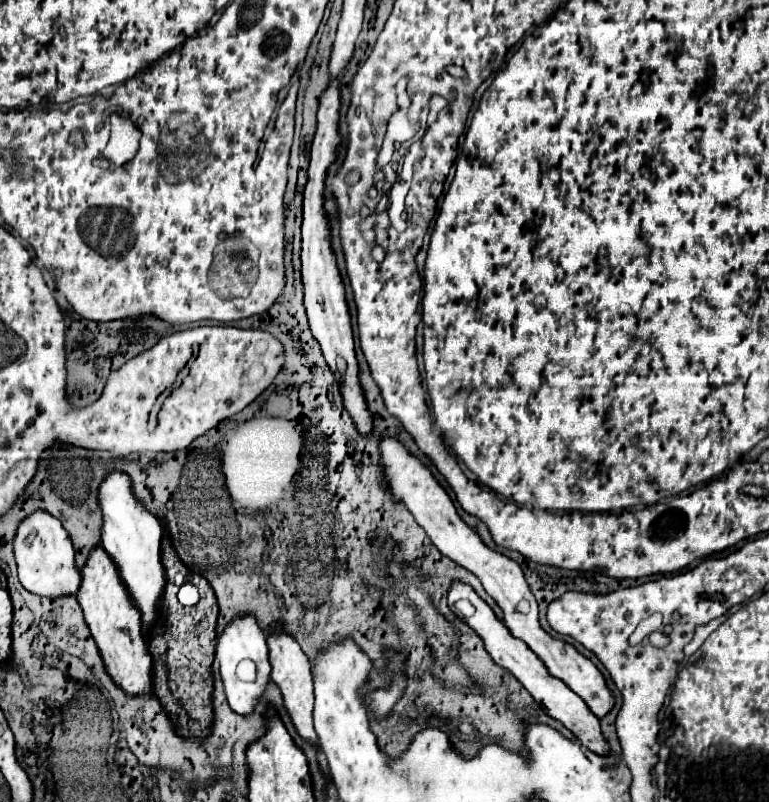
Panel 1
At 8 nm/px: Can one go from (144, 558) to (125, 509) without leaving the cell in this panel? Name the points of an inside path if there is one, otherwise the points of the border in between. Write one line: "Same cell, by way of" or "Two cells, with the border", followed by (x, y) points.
Same cell, by way of (133, 534)

